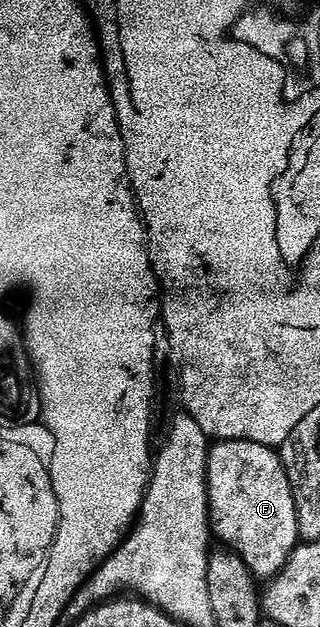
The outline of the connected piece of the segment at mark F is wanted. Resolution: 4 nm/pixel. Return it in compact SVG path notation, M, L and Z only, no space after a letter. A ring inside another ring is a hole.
M215 442L211 446L211 455L207 457L207 495L214 537L218 541L220 538L228 551L239 554L256 579L275 578L301 542L293 488L290 487L280 455L272 447L252 442Z

